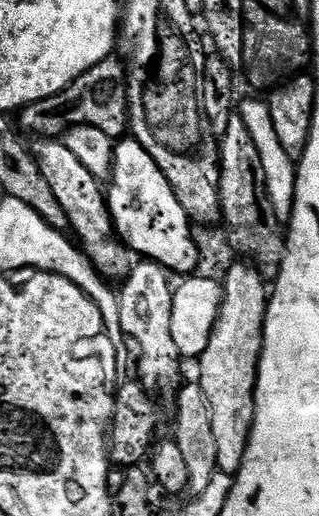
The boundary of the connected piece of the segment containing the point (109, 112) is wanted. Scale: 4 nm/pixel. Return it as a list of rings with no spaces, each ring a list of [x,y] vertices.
[[[107,58],[92,66],[80,78],[72,81],[60,94],[46,100],[27,104],[17,113],[17,123],[22,123],[23,133],[31,132],[34,138],[62,138],[70,128],[76,126],[96,126],[104,134],[115,138],[127,135],[130,126],[130,89],[128,87],[128,68],[115,58]]]

